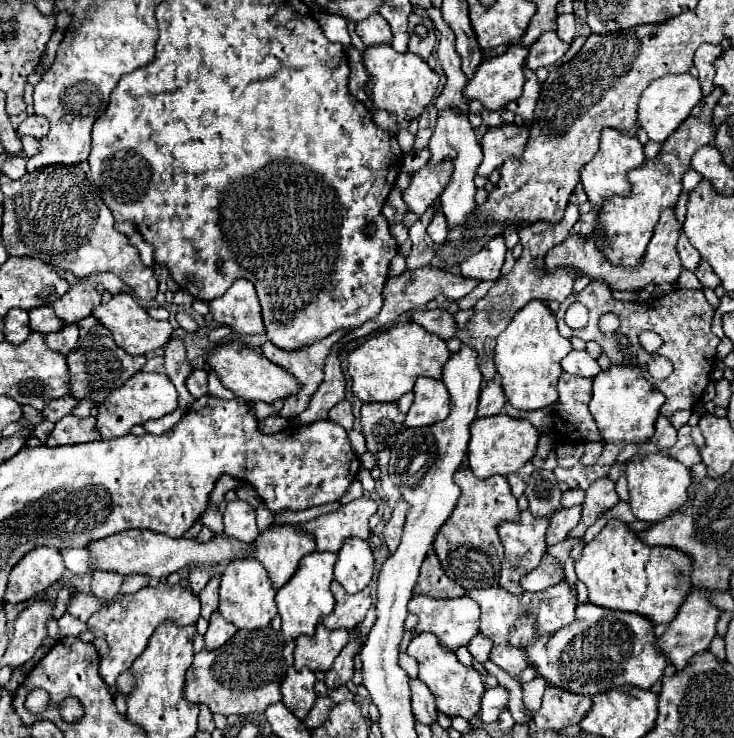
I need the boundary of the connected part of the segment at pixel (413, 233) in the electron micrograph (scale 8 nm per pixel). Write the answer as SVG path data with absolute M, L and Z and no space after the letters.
M435 203L435 207L431 207L429 211L425 211L421 215L421 219L409 229L409 237L413 241L413 249L407 257L407 269L419 269L431 263L431 259L435 257L435 243L433 239L427 235L427 225L433 219L435 211L439 209L439 203Z

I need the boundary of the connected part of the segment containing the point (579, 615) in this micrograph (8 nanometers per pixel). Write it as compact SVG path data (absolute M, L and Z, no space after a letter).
M579 603L575 609L575 621L555 633L537 635L535 619L529 613L519 617L509 631L509 645L527 653L529 665L535 667L537 675L545 679L547 685L589 697L621 685L651 689L663 677L667 667L665 657L653 649L653 641L653 625L645 617L637 613L609 611L593 603Z

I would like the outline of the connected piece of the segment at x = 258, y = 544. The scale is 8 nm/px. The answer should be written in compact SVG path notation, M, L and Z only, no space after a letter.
M271 525L253 543L255 551L249 553L265 565L271 575L273 587L285 585L299 567L299 561L315 551L315 539L311 533L297 529L295 525Z

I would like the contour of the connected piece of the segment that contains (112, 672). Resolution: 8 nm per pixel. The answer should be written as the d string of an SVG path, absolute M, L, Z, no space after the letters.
M181 585L143 587L137 593L121 595L121 599L117 599L113 605L103 607L97 613L93 613L91 619L87 621L87 625L91 629L95 629L95 631L101 631L103 637L107 639L107 643L109 643L109 657L103 657L101 659L101 667L99 667L99 673L105 679L105 683L115 687L117 677L123 671L127 671L133 665L133 661L143 653L151 633L163 621L175 621L177 627L187 627L187 625L195 625L197 623L199 613L201 613L199 597L189 593Z

